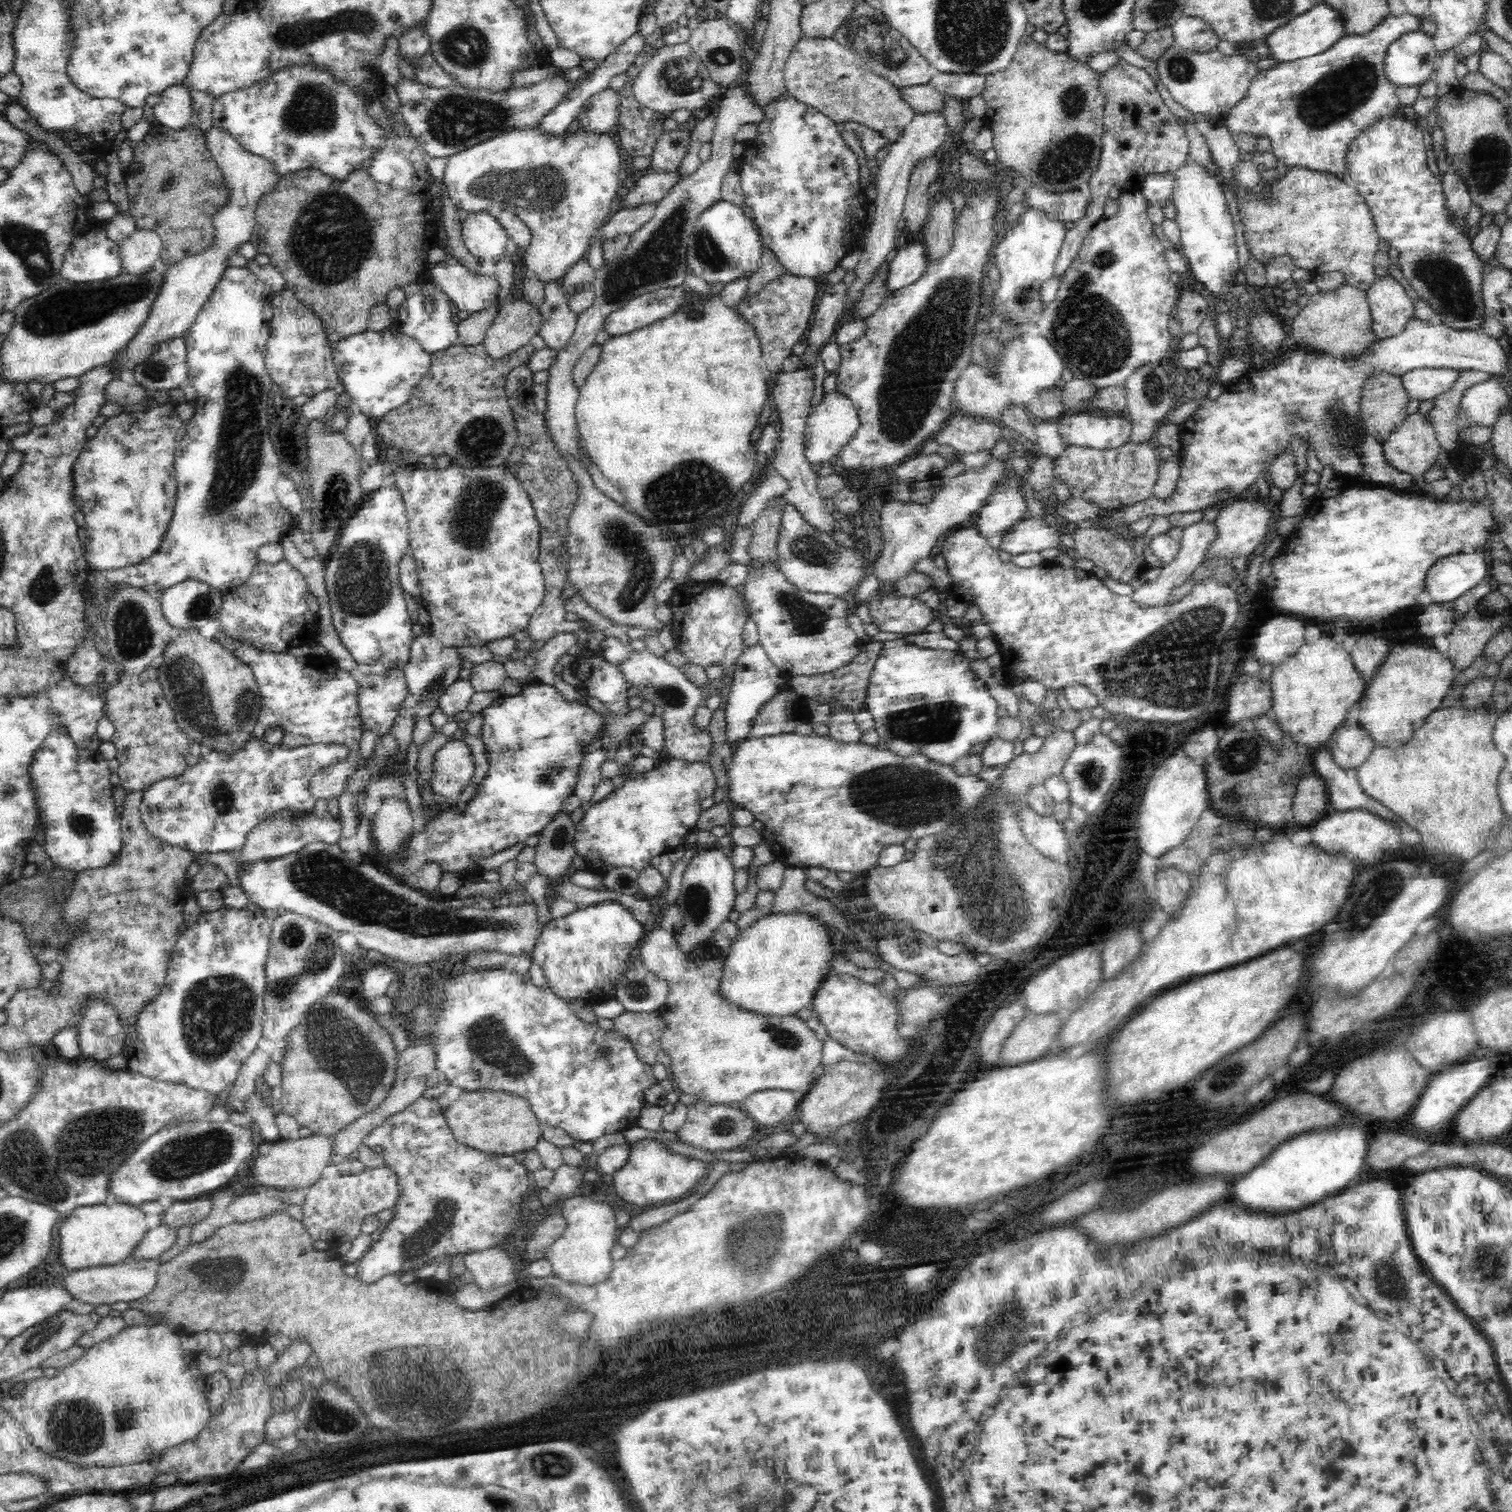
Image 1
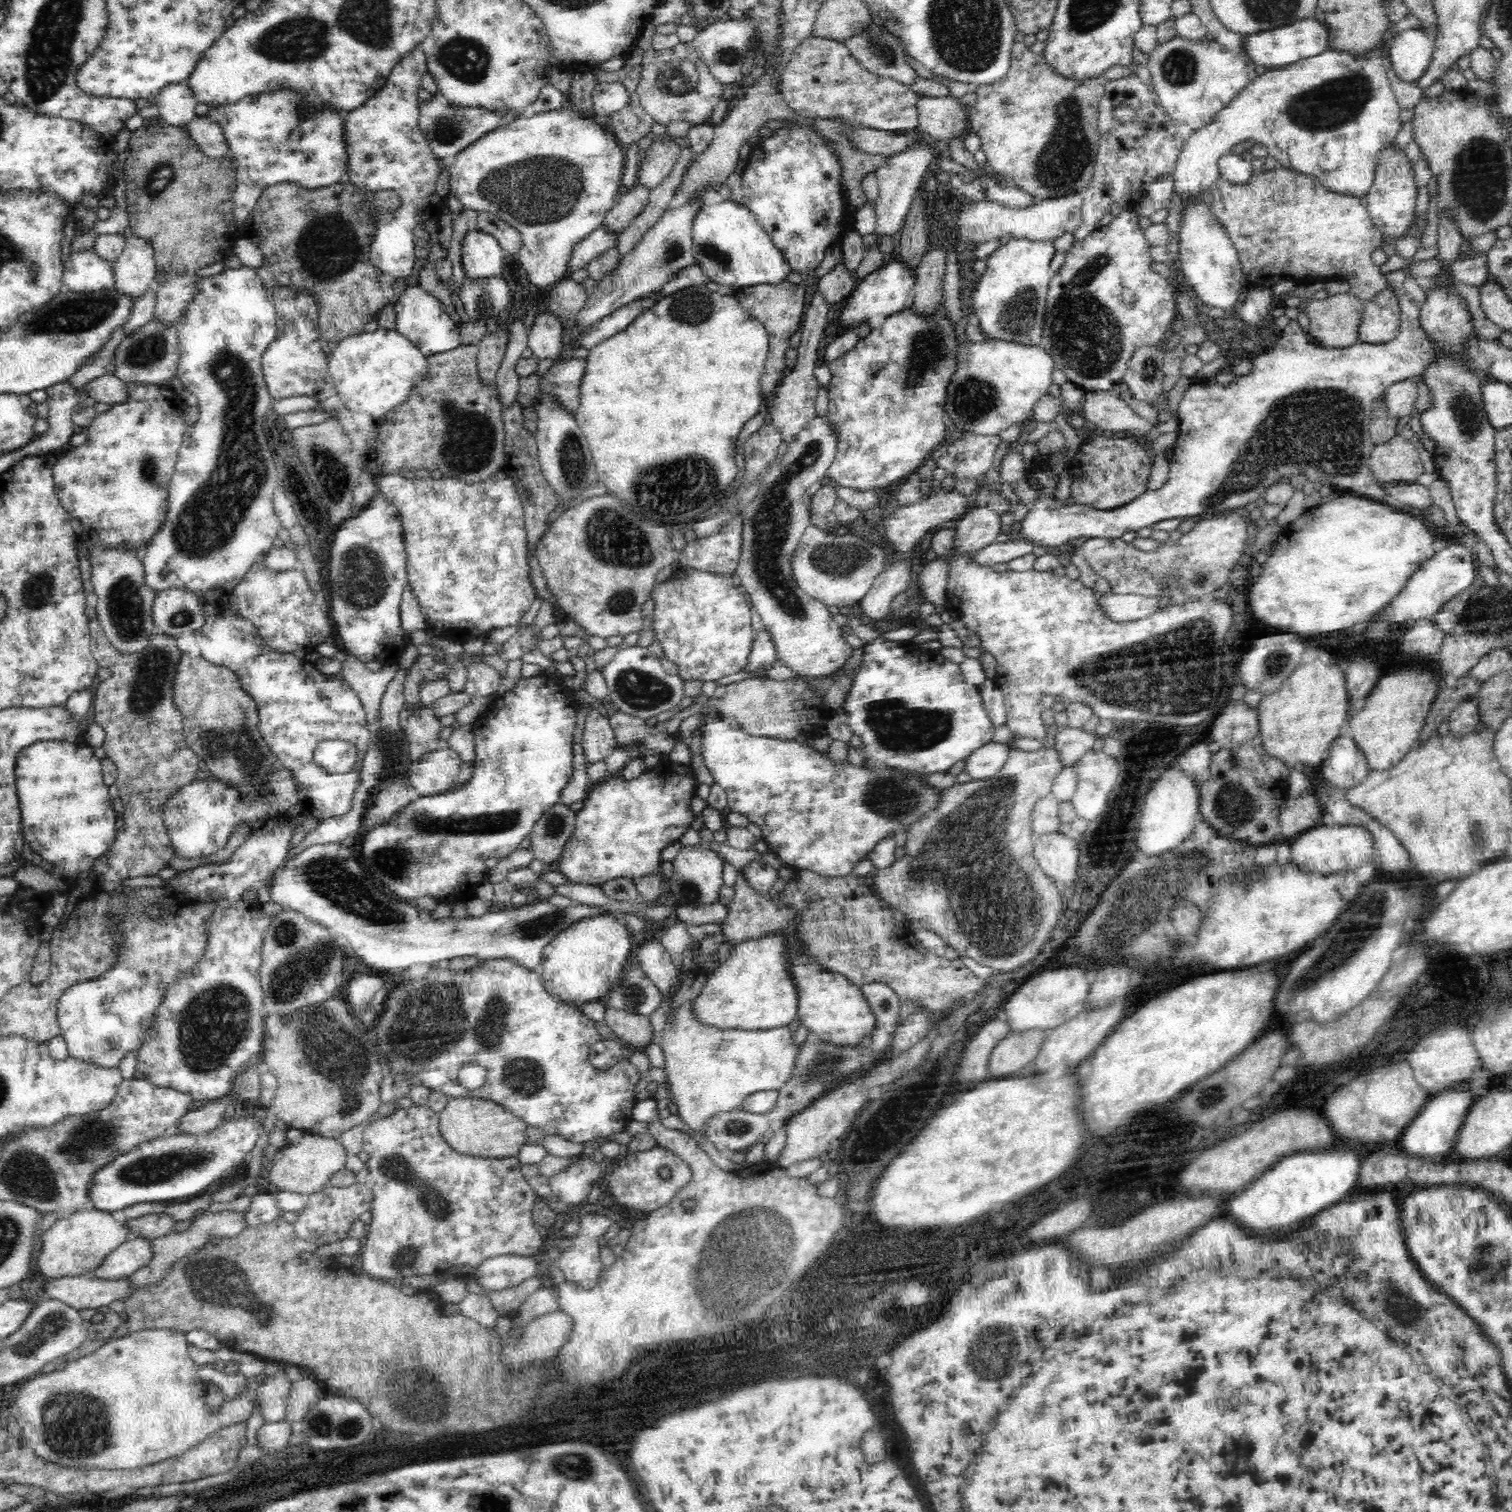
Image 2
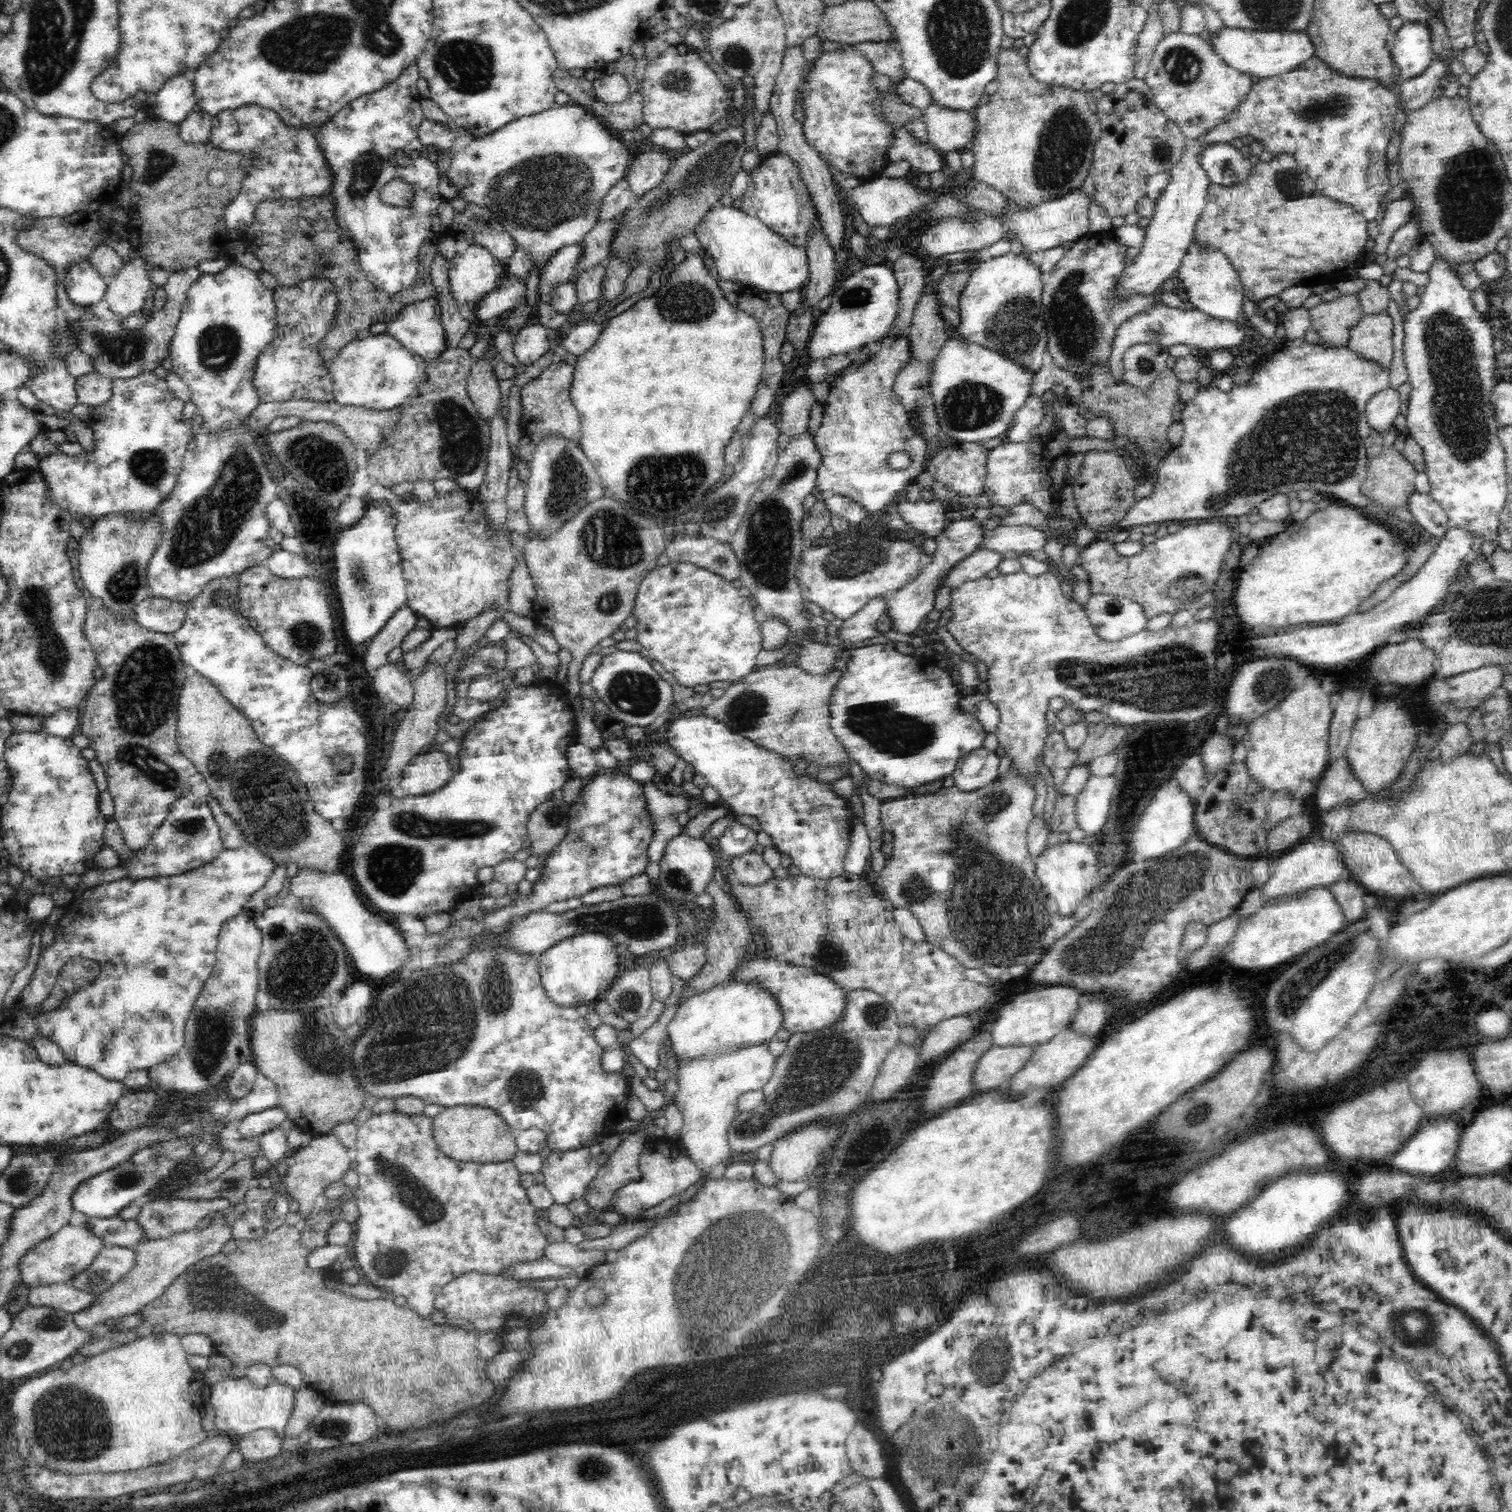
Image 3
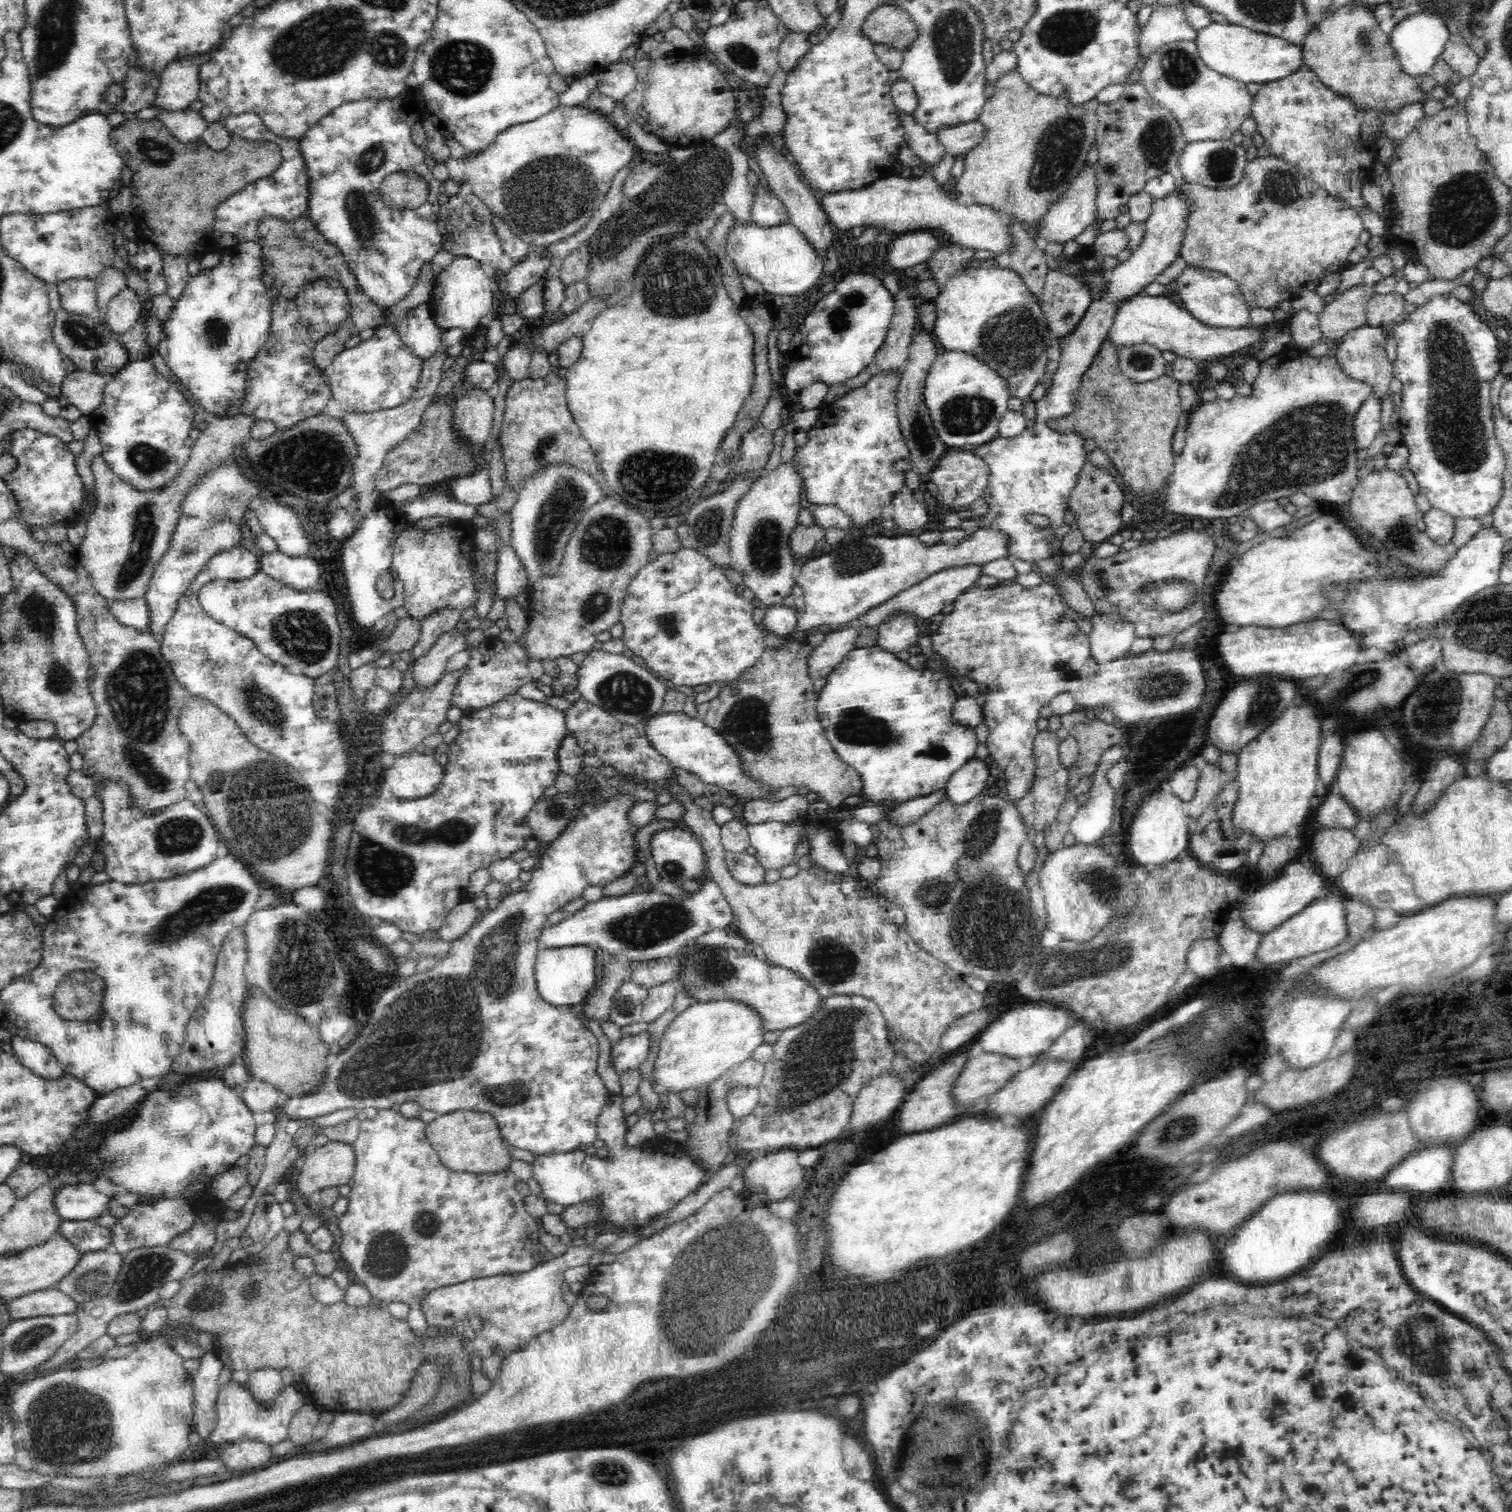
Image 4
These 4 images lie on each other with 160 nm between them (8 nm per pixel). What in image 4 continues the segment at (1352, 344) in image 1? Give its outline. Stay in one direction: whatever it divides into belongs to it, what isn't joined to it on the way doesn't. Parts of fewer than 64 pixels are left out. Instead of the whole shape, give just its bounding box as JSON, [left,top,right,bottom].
[1318,283,1375,345]

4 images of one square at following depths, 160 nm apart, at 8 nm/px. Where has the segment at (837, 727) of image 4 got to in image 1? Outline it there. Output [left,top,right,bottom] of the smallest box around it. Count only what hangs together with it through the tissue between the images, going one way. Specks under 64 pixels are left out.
[863,639,999,764]

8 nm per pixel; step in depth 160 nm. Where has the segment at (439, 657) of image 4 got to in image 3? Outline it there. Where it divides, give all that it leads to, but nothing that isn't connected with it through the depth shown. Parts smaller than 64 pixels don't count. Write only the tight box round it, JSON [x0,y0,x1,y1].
[385,665,446,791]

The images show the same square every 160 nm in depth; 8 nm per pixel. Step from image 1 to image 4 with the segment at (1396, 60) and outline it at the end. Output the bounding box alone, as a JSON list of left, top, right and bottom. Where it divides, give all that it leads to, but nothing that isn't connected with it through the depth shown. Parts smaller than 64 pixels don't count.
[1389,10,1451,79]

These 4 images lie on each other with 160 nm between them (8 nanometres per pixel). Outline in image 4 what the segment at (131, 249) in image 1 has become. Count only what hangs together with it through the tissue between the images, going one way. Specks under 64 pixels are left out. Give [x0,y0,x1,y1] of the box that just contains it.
[107,286,140,334]

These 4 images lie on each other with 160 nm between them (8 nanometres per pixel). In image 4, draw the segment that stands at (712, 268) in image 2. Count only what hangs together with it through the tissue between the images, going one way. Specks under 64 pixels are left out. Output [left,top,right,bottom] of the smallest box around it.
[726,222,822,296]

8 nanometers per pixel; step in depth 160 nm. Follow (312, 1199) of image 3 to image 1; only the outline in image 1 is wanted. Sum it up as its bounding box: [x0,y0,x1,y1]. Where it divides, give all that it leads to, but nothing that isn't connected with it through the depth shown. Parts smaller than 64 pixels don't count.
[254,1135,332,1190]

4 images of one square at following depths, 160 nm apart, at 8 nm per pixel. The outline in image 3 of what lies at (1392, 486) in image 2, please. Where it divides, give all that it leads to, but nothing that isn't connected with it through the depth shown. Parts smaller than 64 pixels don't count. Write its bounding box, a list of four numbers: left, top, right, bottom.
[1408,493,1450,539]

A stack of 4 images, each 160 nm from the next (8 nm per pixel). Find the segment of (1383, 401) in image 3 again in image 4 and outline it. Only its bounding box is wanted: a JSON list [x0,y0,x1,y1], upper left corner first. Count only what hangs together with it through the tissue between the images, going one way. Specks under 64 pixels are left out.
[1353,396,1382,451]

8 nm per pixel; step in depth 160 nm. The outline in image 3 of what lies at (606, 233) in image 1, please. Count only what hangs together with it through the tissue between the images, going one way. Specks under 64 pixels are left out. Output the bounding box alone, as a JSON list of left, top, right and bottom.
[538,243,581,303]

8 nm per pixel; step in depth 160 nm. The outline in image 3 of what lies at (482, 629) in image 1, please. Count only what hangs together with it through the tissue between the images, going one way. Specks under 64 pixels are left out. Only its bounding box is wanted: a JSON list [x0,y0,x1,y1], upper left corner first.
[368,484,518,628]

